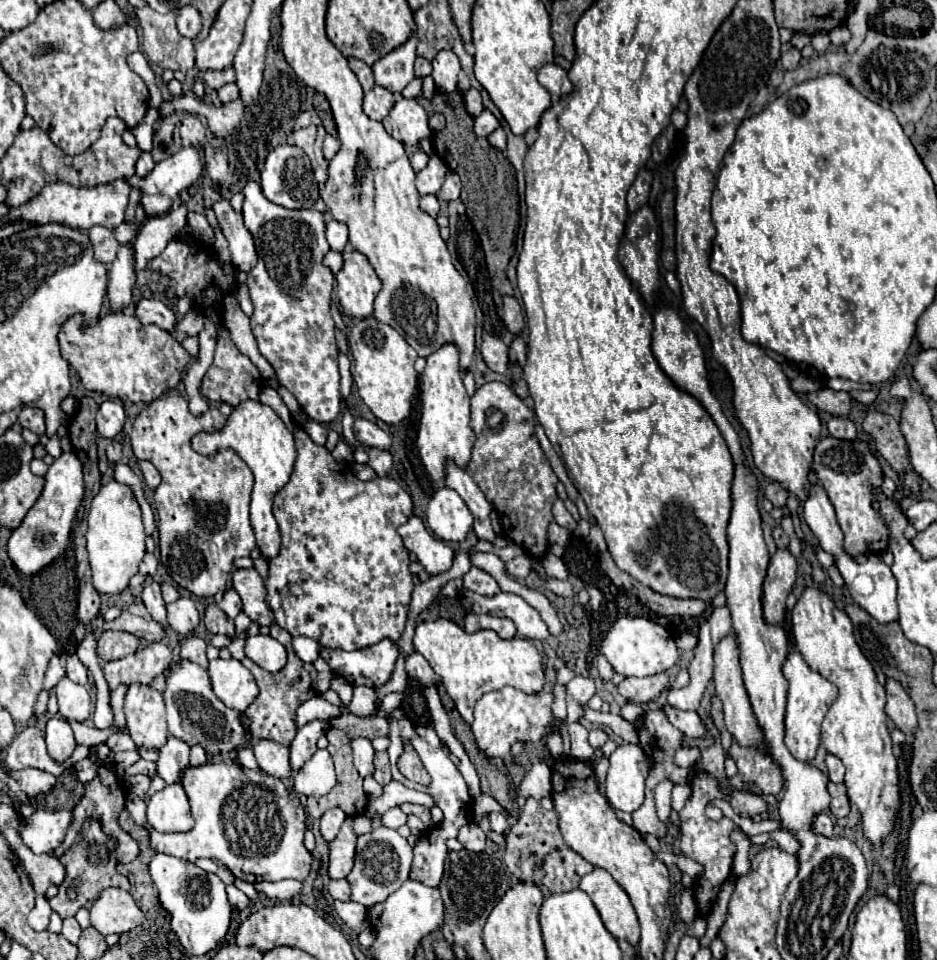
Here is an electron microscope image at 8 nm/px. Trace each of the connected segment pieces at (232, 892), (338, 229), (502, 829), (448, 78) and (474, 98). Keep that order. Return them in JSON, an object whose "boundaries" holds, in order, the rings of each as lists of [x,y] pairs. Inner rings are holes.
{"boundaries":[[[[227,884],[227,894],[229,894],[231,904],[249,904],[250,907],[251,900],[235,884]]],[[[331,220],[327,224],[327,242],[329,242],[331,250],[343,252],[345,246],[347,246],[347,228],[345,228],[345,224],[341,224],[337,220]]],[[[491,812],[489,814],[489,822],[491,822],[491,830],[493,832],[505,834],[509,830],[509,822],[507,822],[507,818],[501,812]]],[[[441,50],[431,64],[433,64],[433,74],[431,76],[435,80],[435,88],[439,92],[457,90],[459,72],[461,72],[457,56],[451,50]]],[[[469,88],[465,92],[465,108],[471,116],[479,116],[483,112],[483,104],[481,104],[481,94],[475,88]]]]}

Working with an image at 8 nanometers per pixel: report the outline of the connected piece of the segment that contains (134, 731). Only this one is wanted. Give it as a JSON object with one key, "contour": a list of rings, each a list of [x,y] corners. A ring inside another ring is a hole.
{"contour":[[[131,684],[125,696],[127,730],[141,748],[161,748],[167,740],[163,696],[149,684]]]}

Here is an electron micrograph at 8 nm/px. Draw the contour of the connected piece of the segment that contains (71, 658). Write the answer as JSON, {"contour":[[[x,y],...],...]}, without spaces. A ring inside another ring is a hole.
{"contour":[[[77,654],[67,656],[67,676],[77,684],[87,684],[87,668]]]}

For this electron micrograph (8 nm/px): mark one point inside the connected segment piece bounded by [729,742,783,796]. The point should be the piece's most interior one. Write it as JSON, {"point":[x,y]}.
{"point":[754,766]}

